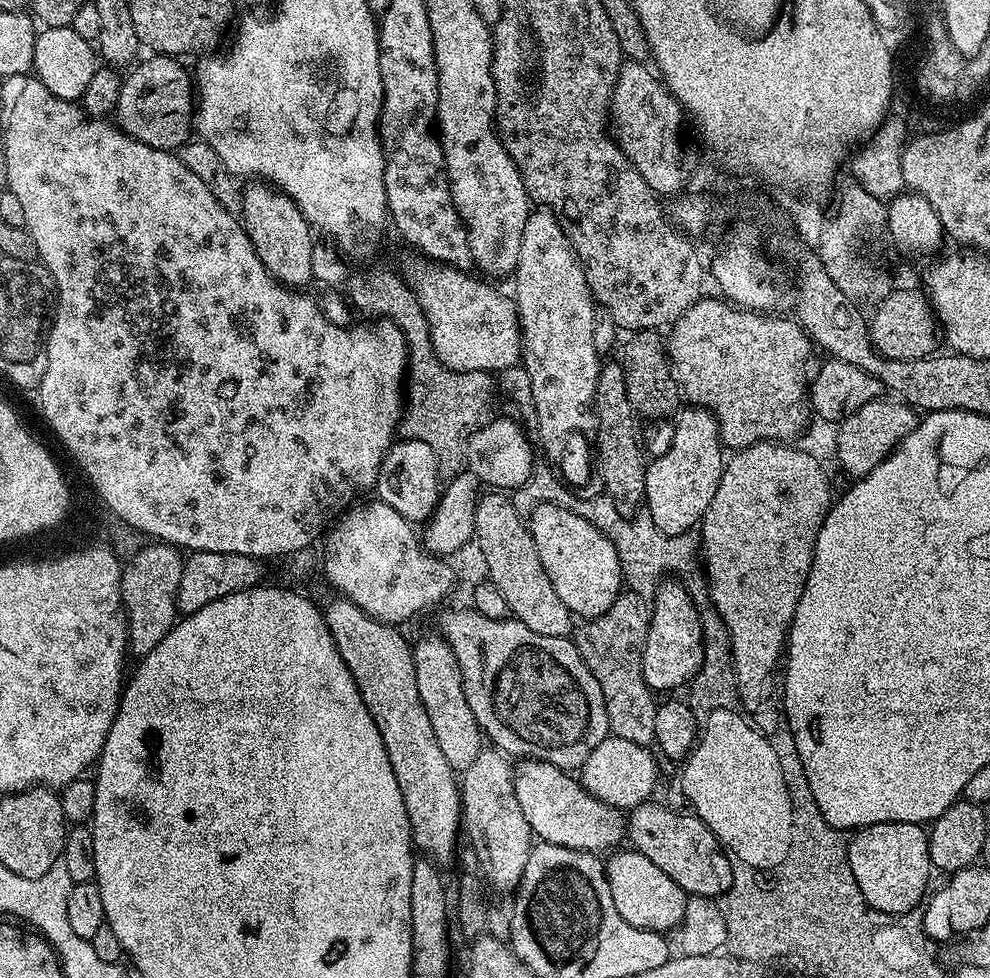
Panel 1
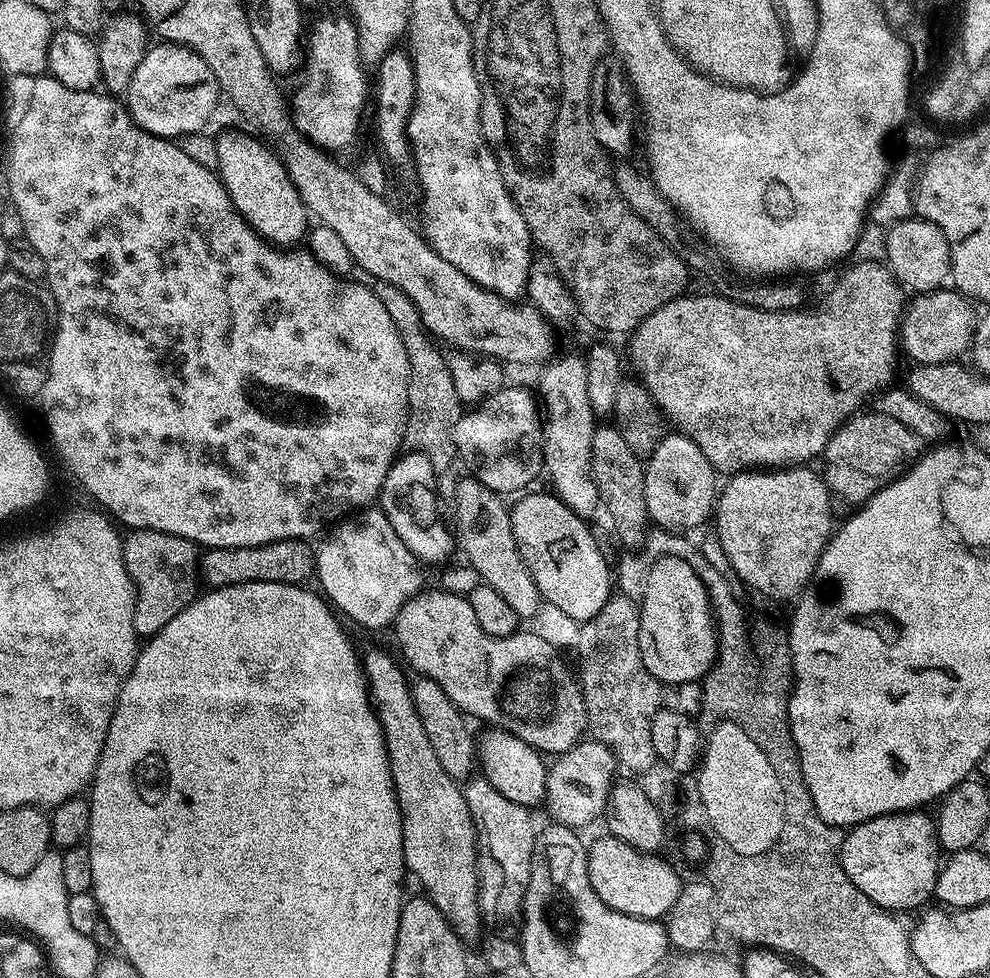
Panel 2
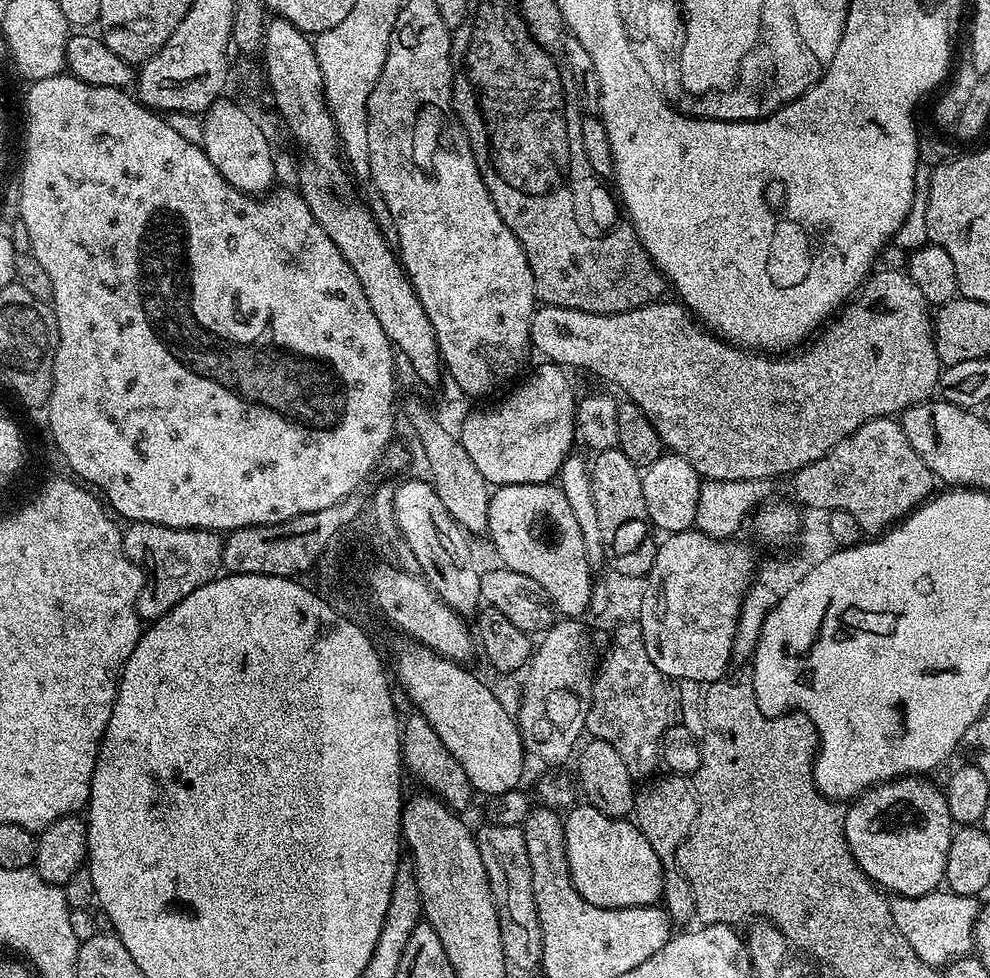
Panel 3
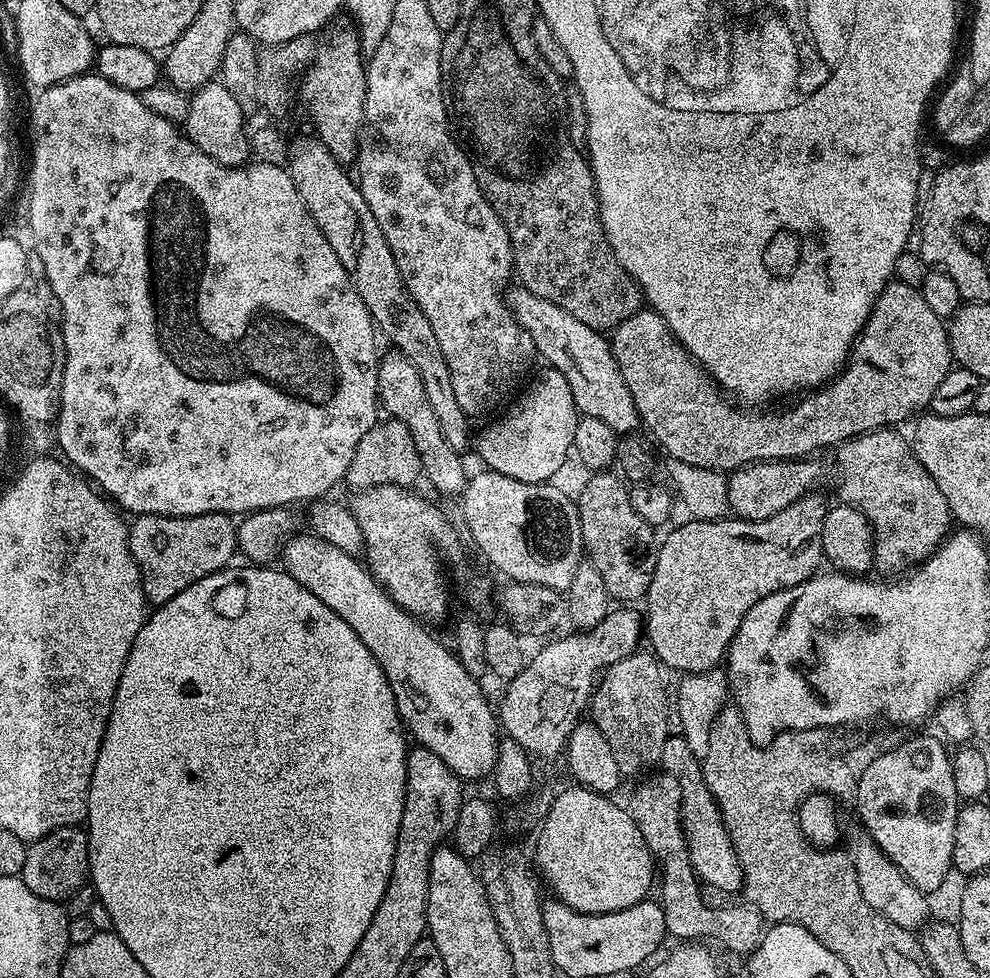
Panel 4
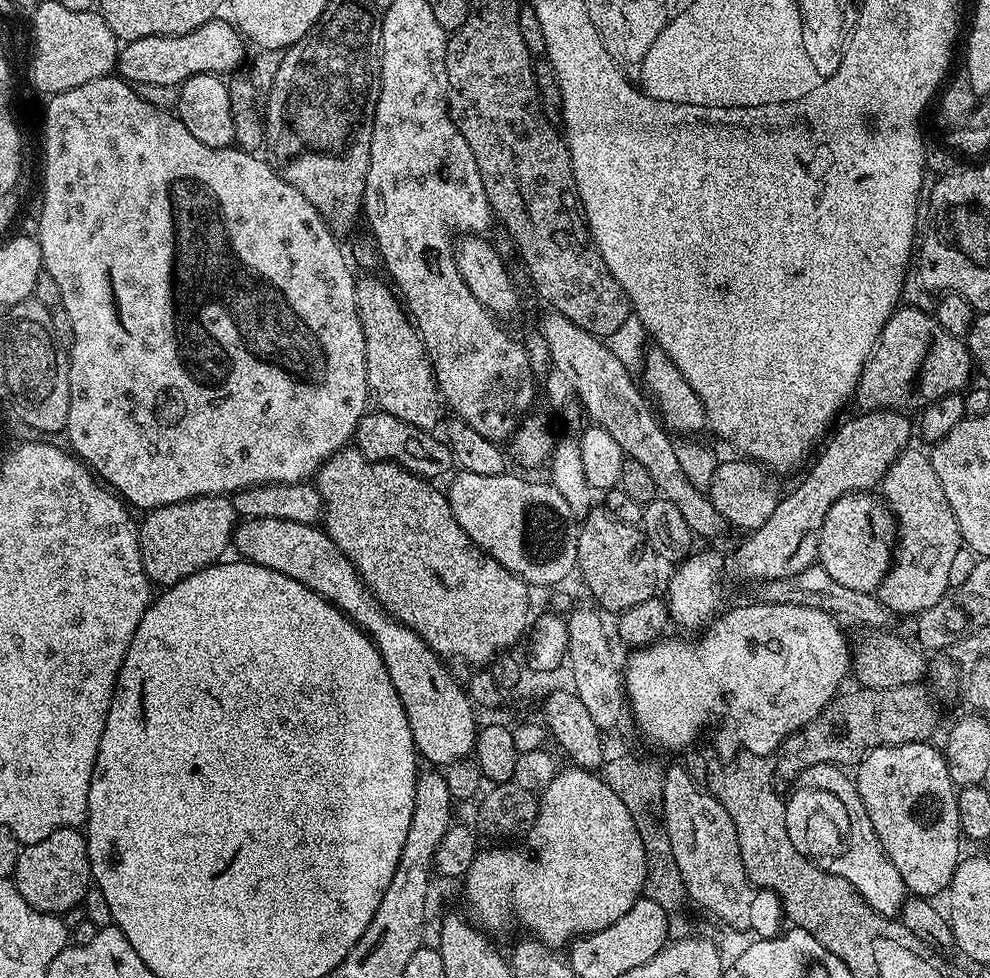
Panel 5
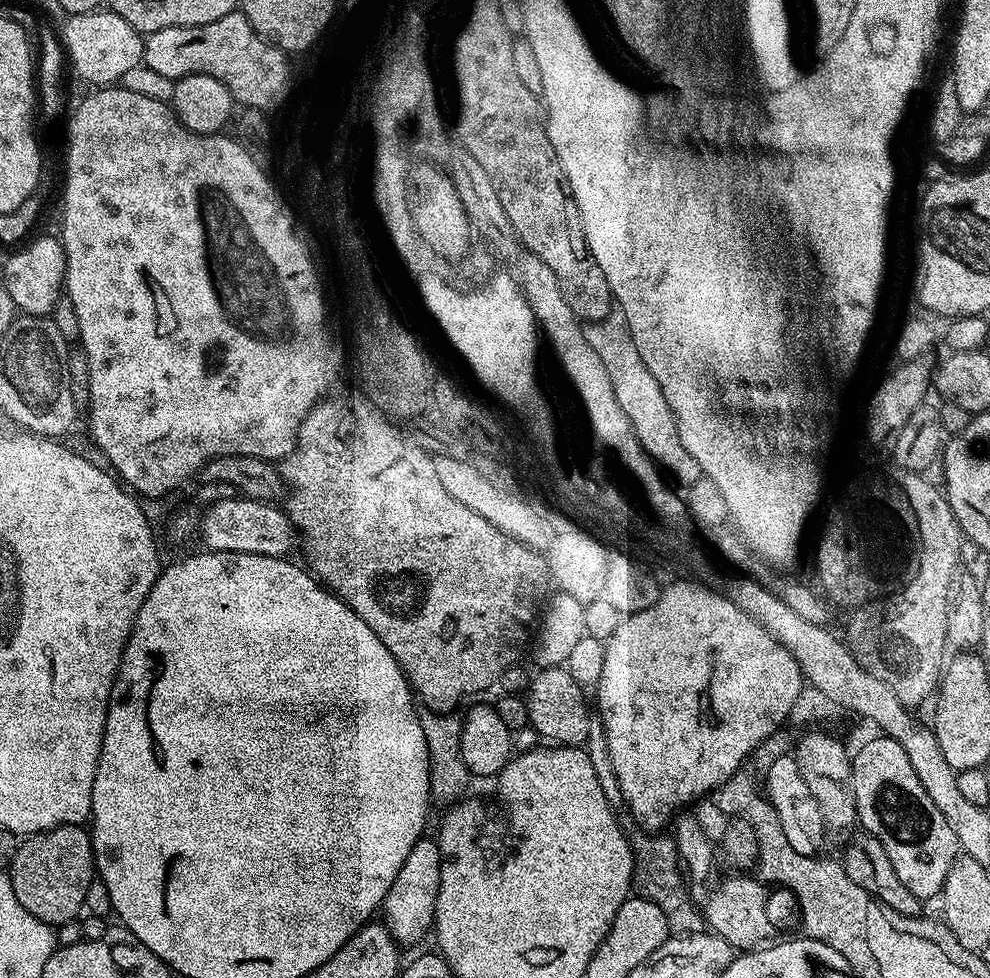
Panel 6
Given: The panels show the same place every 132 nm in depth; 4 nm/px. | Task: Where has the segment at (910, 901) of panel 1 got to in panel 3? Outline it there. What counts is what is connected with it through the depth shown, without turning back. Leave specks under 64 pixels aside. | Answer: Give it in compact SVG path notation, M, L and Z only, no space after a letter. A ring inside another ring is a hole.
M920 774L886 780L861 792L847 805L844 813L846 842L858 866L873 884L898 896L927 896L945 883L944 871L953 831L954 821L945 789L931 784Z

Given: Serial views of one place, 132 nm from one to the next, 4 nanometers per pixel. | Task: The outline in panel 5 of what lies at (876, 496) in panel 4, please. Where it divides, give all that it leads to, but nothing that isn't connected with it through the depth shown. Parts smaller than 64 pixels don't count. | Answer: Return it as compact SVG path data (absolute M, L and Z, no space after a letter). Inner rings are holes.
M909 446L886 470L882 499L896 518L898 539L892 567L874 595L897 617L915 617L917 610L934 606L949 591L948 579L962 549L960 527L946 502L946 490L934 474L931 455Z

